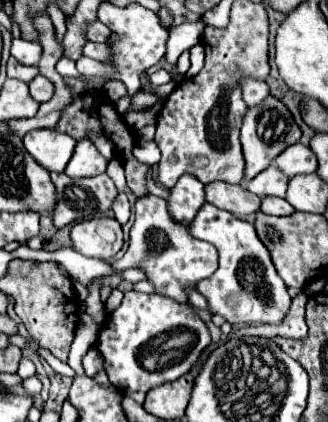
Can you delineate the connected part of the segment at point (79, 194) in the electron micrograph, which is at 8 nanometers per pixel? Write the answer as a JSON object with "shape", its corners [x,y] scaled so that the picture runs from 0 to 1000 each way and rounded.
{"shape":[[[155,408],[174,455],[174,483],[155,502],[168,540],[192,540],[229,521],[284,507],[320,507],[357,469],[357,445],[326,412],[290,422],[210,422],[204,412]]]}

